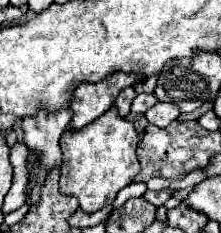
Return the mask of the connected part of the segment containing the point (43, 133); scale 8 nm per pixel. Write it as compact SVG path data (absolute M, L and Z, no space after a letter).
M69 109L61 113L41 113L37 117L23 119L23 141L29 153L35 155L35 163L29 167L27 179L27 201L37 203L45 177L53 169L61 167L59 139L69 125Z

